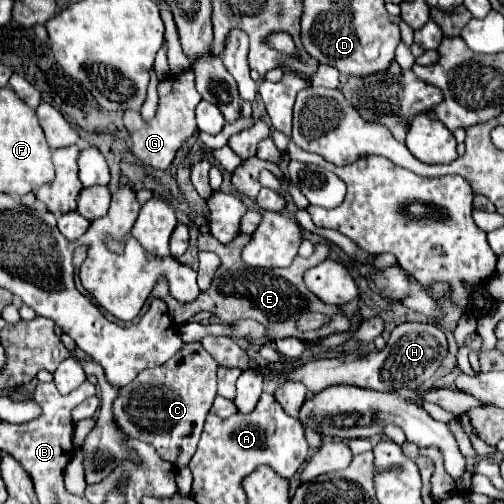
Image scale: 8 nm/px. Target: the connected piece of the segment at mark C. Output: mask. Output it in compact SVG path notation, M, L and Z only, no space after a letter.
M200 343L182 345L176 357L164 365L140 371L132 383L118 389L112 405L116 427L126 437L152 445L164 461L178 469L186 467L196 451L204 419L216 397L216 369L216 361Z

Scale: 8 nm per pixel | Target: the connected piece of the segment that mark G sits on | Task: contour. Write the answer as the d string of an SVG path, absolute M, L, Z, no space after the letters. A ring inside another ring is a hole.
M186 71L178 77L168 77L164 83L158 85L158 95L160 95L160 105L158 113L152 121L142 121L138 111L126 111L128 115L124 117L124 125L130 133L132 139L132 155L142 161L144 165L152 165L156 169L168 169L176 151L196 131L196 119L194 119L194 109L200 103L200 95L194 89L194 75L192 71Z

